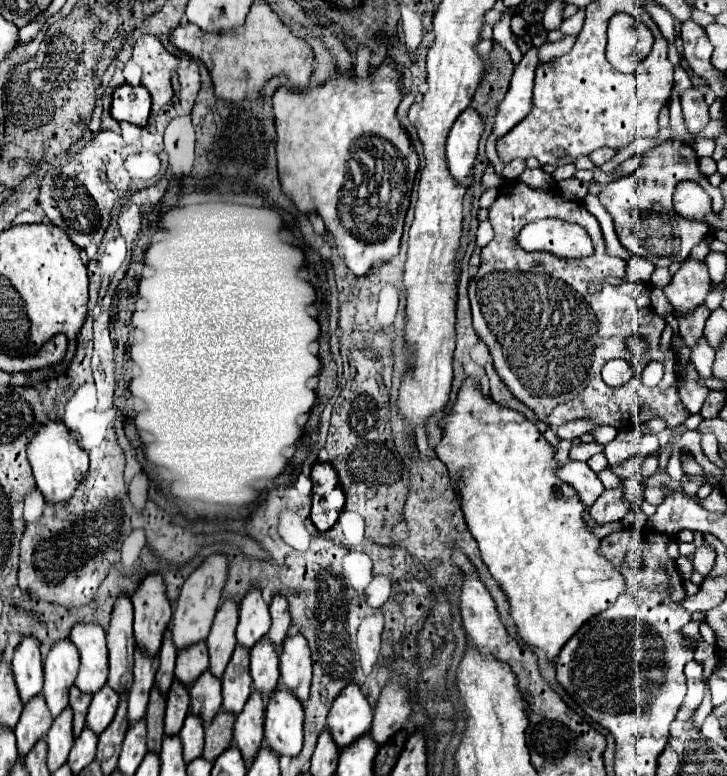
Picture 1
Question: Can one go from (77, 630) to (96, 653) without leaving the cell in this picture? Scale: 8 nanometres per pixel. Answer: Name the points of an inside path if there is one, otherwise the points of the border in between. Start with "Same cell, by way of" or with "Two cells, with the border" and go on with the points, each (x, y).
Same cell, by way of (89, 642)

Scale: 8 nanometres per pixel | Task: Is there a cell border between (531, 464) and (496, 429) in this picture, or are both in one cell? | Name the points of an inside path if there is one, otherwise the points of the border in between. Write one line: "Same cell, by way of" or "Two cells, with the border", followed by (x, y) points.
Same cell, by way of (531, 467), (505, 461)

